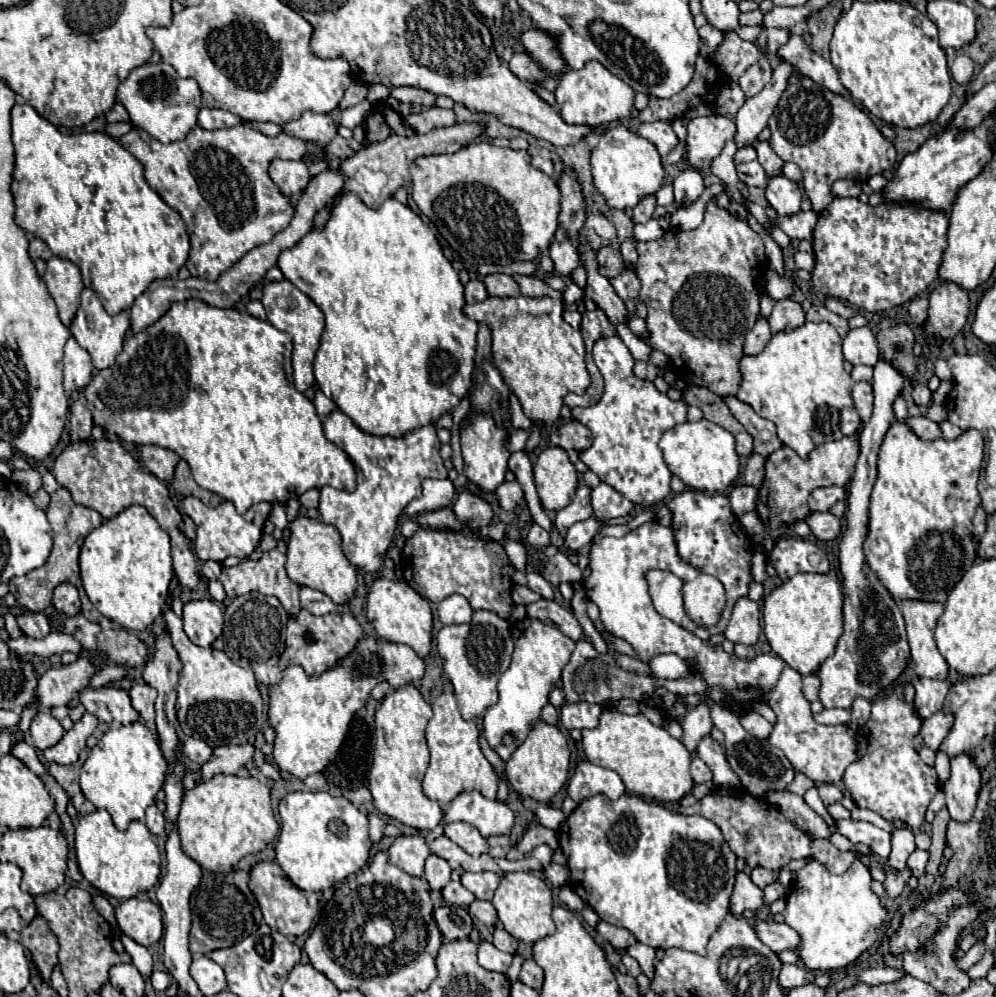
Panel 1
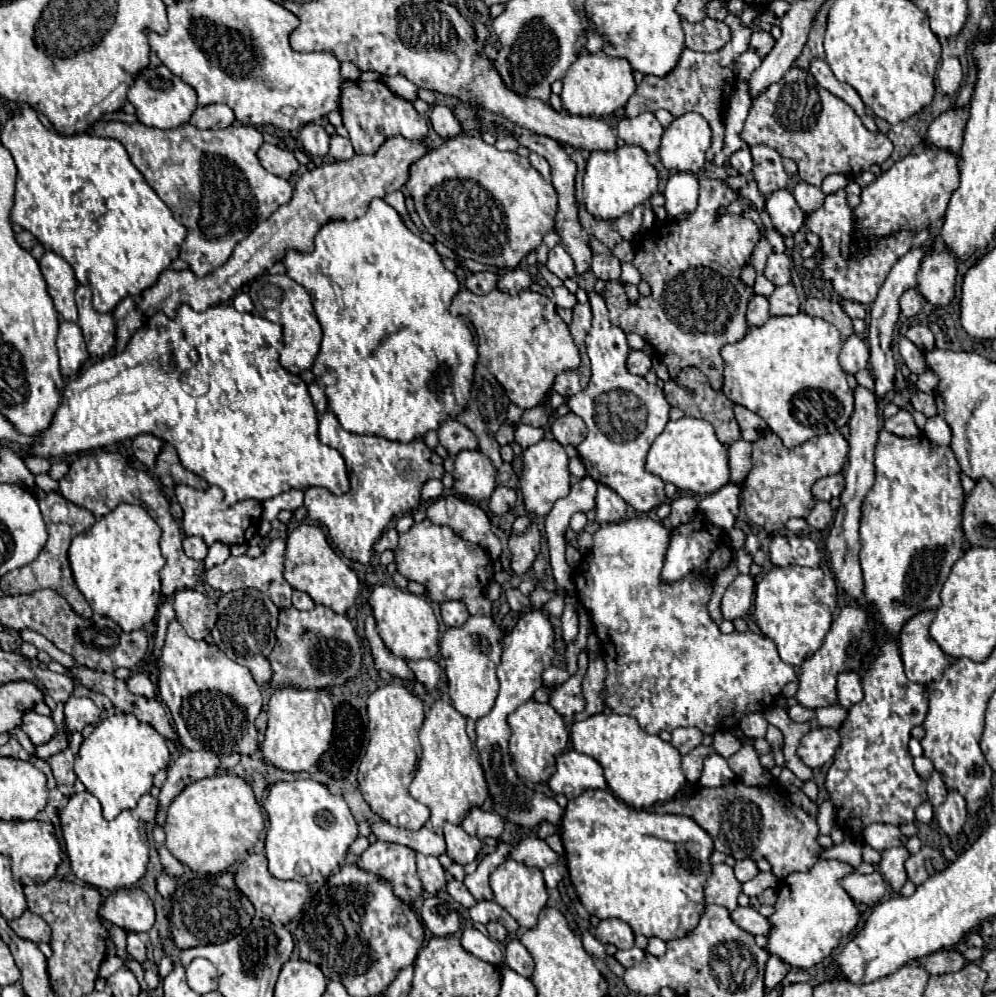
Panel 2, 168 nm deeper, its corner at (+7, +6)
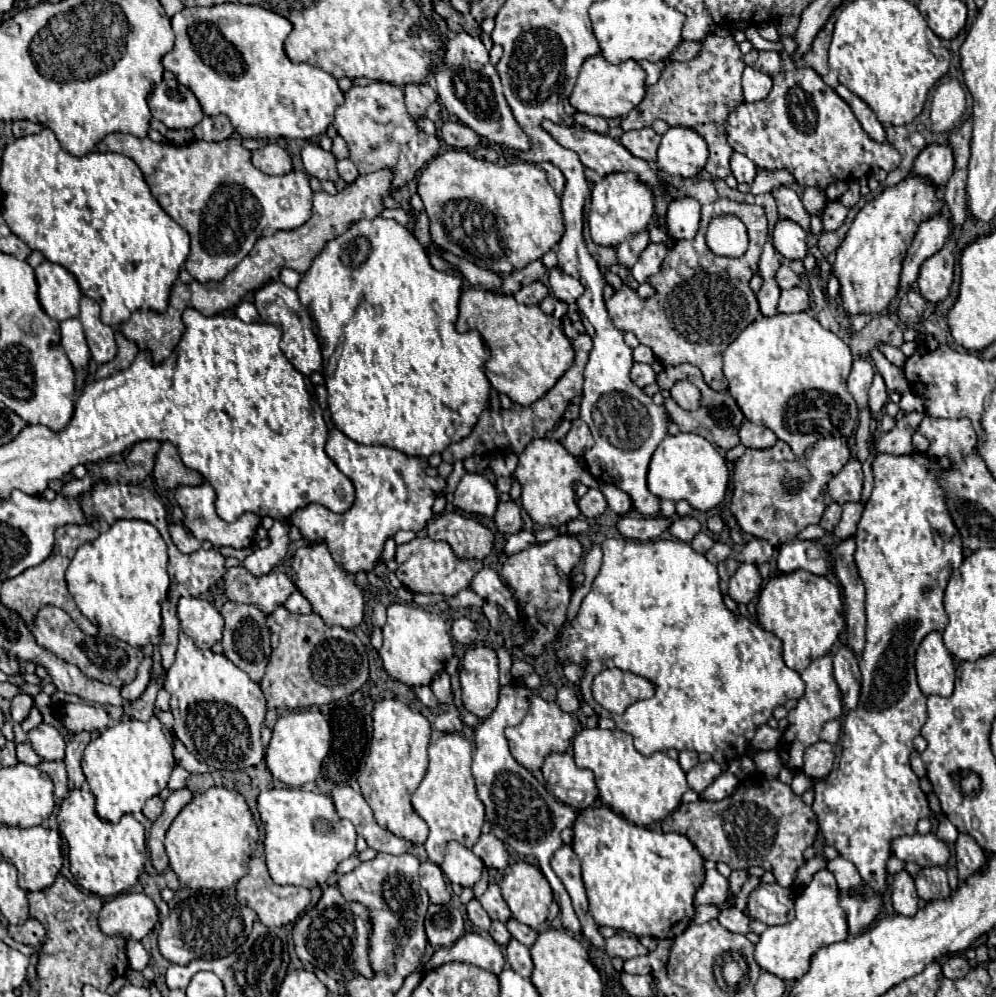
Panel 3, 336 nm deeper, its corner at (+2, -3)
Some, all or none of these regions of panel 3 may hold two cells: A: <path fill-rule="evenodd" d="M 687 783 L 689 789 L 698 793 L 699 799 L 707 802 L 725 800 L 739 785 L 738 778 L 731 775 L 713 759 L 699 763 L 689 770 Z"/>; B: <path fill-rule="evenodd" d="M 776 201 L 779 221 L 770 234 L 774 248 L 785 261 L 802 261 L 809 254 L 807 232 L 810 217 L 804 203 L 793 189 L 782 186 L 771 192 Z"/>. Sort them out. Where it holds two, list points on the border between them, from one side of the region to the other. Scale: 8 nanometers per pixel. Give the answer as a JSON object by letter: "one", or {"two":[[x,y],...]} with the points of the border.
{"A":{"two":[[724,768],[712,782],[698,794]]},"B":{"two":[[779,219],[790,219],[807,231]]}}

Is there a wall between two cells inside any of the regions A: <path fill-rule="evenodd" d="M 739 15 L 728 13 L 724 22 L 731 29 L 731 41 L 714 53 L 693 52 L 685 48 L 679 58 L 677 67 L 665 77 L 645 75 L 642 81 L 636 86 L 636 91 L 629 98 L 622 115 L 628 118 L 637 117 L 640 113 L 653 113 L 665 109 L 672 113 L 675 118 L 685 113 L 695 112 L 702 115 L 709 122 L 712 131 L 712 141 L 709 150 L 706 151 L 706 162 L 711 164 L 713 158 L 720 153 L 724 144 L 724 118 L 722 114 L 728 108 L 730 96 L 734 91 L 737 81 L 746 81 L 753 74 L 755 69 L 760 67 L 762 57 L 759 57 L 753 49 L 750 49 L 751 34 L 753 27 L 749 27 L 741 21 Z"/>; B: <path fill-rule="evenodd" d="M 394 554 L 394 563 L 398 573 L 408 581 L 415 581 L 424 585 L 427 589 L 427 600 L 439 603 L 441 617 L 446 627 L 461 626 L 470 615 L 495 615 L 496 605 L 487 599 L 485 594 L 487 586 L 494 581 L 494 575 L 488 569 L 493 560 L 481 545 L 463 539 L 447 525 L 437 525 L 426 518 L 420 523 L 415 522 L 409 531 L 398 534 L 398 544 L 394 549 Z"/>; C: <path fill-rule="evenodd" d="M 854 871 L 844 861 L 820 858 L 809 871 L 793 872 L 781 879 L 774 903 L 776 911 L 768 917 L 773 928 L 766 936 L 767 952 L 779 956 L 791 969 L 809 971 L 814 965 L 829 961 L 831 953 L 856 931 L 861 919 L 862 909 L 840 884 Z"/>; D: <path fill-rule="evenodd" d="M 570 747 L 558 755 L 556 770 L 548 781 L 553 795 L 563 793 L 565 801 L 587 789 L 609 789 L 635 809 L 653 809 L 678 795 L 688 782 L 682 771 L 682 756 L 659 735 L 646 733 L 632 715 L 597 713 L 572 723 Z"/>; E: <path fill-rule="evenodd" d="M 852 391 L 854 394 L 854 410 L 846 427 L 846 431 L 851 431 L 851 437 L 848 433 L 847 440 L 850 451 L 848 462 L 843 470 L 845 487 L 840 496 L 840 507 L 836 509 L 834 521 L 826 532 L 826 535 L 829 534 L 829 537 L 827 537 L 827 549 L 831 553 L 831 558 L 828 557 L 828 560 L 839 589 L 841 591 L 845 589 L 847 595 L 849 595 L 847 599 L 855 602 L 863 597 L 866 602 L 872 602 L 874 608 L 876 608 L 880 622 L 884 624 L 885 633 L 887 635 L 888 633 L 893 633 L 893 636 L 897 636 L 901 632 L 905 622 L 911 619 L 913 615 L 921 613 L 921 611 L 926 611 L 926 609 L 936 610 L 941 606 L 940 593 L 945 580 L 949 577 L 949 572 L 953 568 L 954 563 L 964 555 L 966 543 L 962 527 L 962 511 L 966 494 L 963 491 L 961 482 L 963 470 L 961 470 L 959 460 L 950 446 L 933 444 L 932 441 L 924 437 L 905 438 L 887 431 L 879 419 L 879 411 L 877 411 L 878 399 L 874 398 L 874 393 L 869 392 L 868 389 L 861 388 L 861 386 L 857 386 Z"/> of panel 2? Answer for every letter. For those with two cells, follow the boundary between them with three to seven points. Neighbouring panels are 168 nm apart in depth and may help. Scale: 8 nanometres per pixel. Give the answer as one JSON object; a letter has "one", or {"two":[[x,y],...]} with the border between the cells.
{"A":{"two":[[749,49],[734,62],[733,72],[737,80]]},"B":{"two":[[439,604],[445,599],[460,600],[470,614]]},"C":"one","D":{"two":[[570,747],[578,752],[588,754],[596,760],[603,769],[604,779],[608,787]]},"E":{"two":[[882,426],[873,452],[874,478],[860,506],[857,555],[863,596]]}}

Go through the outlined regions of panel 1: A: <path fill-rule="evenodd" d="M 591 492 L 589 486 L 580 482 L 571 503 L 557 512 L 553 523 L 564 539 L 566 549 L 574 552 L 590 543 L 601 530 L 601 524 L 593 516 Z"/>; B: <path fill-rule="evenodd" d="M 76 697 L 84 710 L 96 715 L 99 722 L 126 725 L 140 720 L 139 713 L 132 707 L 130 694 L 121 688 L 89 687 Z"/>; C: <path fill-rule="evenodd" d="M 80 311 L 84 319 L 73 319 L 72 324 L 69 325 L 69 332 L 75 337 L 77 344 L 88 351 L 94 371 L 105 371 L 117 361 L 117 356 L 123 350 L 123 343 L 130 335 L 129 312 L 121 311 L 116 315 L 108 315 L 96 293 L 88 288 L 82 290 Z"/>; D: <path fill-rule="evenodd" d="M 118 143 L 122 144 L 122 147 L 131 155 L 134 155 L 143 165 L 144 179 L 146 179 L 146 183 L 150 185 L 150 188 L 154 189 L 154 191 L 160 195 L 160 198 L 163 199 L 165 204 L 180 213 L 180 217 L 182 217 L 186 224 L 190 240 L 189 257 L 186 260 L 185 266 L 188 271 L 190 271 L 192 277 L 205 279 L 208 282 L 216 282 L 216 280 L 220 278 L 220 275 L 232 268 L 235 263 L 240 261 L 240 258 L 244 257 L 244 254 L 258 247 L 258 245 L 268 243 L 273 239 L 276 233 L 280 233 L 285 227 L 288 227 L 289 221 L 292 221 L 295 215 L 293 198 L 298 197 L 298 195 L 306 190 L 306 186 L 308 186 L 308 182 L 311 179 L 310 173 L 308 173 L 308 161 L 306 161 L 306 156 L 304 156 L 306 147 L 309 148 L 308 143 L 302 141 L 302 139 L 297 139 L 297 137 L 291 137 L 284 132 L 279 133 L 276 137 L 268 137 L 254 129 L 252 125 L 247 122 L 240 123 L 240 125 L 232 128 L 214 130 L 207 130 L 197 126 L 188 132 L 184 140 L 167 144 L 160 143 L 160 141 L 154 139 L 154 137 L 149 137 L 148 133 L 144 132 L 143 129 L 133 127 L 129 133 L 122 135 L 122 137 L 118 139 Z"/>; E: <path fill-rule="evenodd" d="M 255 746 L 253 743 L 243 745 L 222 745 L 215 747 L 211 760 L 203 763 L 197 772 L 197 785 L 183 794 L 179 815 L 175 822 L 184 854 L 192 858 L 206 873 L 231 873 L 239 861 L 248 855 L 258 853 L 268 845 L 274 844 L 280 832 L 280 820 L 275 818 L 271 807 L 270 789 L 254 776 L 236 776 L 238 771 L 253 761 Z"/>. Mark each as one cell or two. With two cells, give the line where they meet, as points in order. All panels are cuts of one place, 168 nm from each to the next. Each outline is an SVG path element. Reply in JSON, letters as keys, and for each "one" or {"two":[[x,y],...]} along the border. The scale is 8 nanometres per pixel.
{"A":{"two":[[592,516],[580,519],[572,524],[563,537]]},"B":"one","C":"one","D":{"two":[[304,159],[283,159],[277,157],[267,168],[271,180],[285,194],[292,198]]},"E":{"two":[[235,775],[219,773],[197,784]]}}

